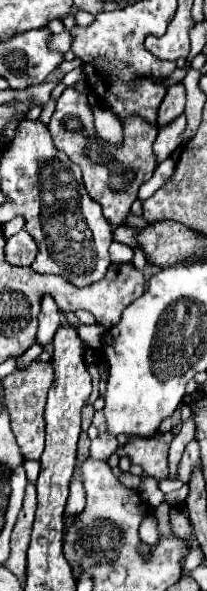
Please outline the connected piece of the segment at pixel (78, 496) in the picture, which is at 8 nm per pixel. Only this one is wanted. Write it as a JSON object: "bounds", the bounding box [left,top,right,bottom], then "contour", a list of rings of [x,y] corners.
{"bounds":[66,471,84,523],"contour":[[[74,471],[74,479],[70,483],[70,497],[68,497],[68,505],[66,505],[66,523],[72,521],[72,515],[80,513],[84,507],[84,487],[80,487],[80,479],[76,479],[76,471]]]}

